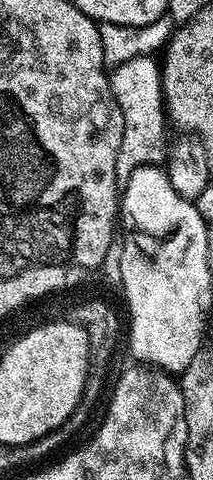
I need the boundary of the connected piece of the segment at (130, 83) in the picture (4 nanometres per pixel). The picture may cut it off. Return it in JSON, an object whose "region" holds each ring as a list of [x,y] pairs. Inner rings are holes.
{"region":[[[139,55],[127,60],[126,63],[112,67],[109,86],[113,89],[113,95],[119,104],[119,112],[123,112],[123,140],[117,157],[117,176],[118,179],[124,180],[136,166],[161,164],[167,158],[167,105],[165,91],[161,88],[161,66],[158,59]]]}

